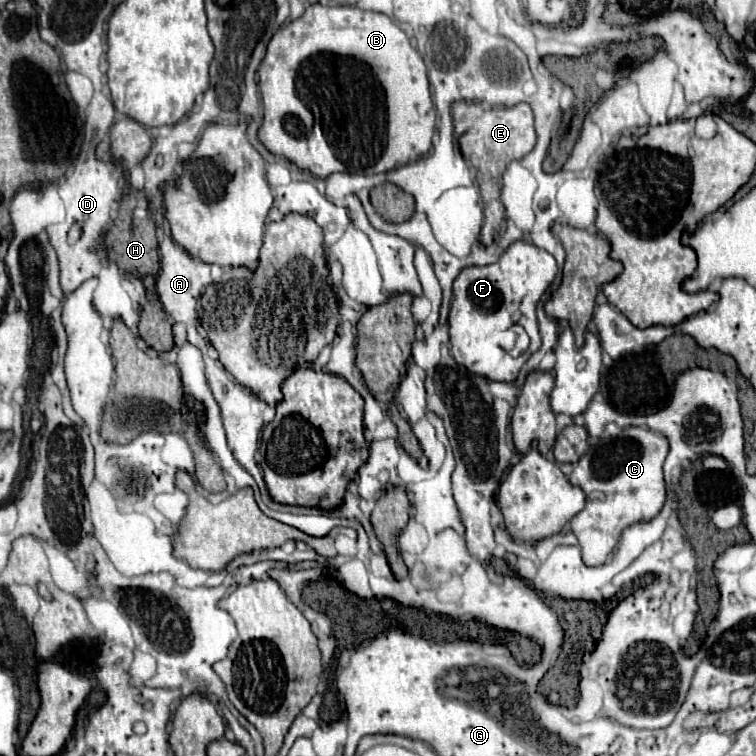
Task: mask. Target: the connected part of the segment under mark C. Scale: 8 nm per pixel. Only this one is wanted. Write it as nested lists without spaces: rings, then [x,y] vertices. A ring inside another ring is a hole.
[[[627,427],[617,437],[601,439],[597,445],[577,461],[569,481],[581,487],[585,495],[595,491],[603,493],[605,499],[587,499],[585,509],[577,513],[569,523],[571,531],[579,539],[585,565],[603,565],[607,555],[619,543],[621,531],[633,523],[653,519],[665,503],[665,481],[663,461],[669,453],[665,437],[655,435],[647,427]]]

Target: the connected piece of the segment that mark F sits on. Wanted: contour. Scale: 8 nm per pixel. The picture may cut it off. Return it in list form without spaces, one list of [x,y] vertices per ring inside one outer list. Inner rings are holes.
[[[529,241],[511,243],[493,265],[461,269],[459,277],[453,281],[453,301],[449,311],[453,359],[481,377],[513,383],[523,363],[541,347],[535,305],[549,289],[555,275],[555,257]],[[513,323],[523,325],[531,337],[531,347],[519,357],[511,357],[515,345],[515,335],[511,333]]]

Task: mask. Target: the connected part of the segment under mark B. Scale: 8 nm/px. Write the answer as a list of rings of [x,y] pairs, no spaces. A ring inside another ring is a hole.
[[[315,3],[307,7],[299,19],[283,25],[267,43],[267,53],[259,67],[259,89],[263,97],[263,123],[257,131],[259,141],[271,153],[287,157],[299,169],[309,169],[317,177],[327,177],[335,171],[359,175],[385,173],[426,157],[440,140],[443,145],[457,145],[451,105],[439,111],[437,101],[435,104],[432,99],[427,64],[405,31],[383,13],[363,11],[351,5],[325,7]]]

